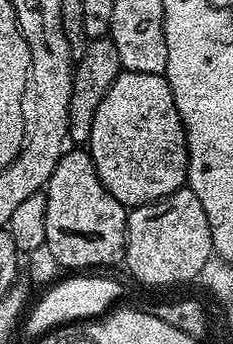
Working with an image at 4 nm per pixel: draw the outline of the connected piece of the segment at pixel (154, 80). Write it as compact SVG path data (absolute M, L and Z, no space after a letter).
M122 70L95 109L87 150L107 193L127 209L166 199L186 186L189 150L165 76Z

